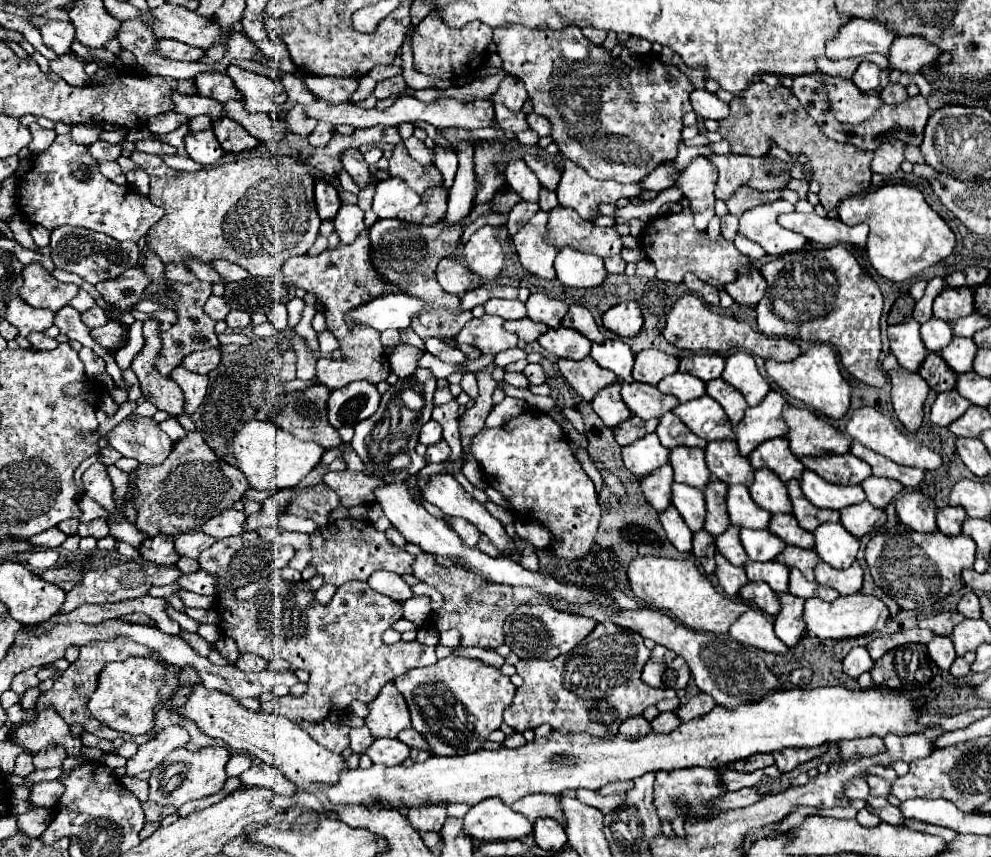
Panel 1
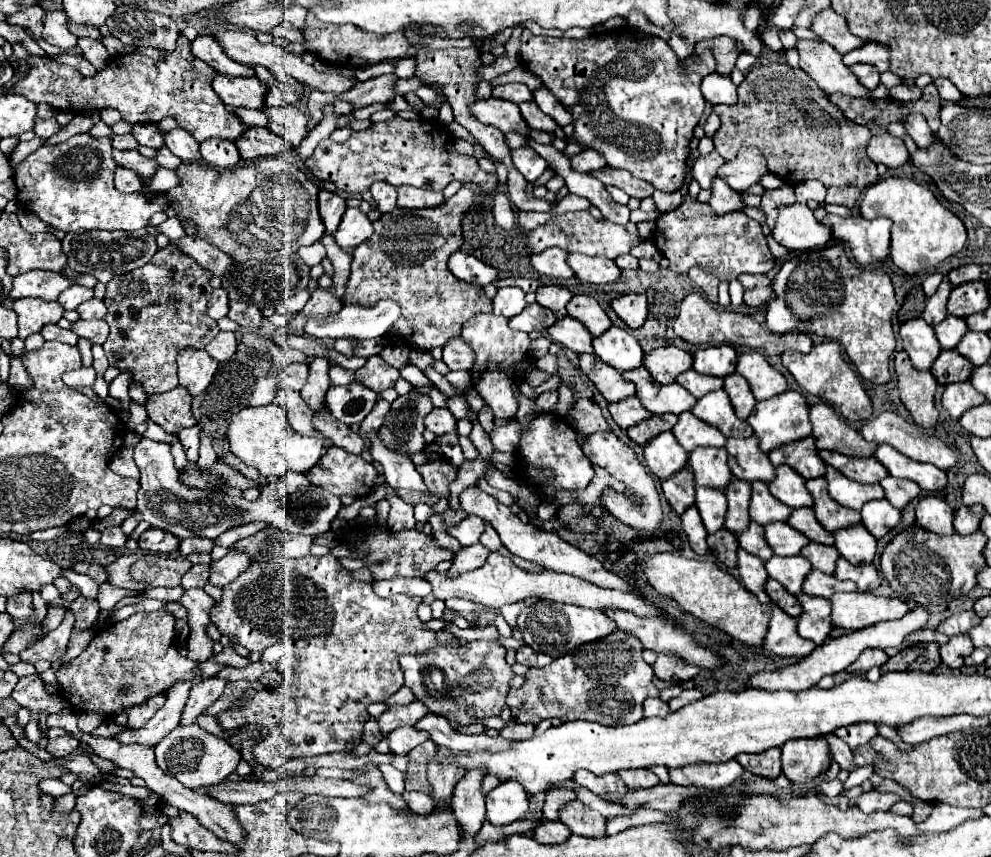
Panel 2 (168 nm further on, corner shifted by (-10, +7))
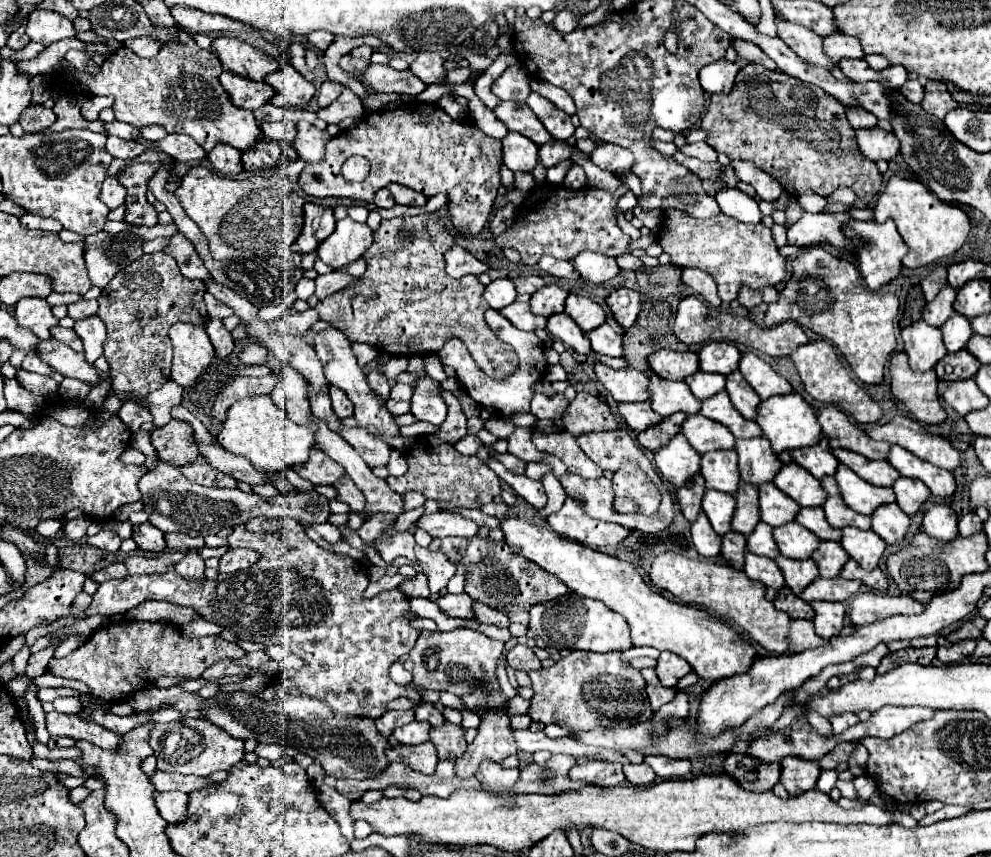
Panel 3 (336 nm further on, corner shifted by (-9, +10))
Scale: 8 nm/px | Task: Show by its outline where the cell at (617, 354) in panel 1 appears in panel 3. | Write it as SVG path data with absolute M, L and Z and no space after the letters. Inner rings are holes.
M608 323L588 331L586 337L592 343L592 351L602 353L602 355L610 355L610 357L624 357L622 337Z

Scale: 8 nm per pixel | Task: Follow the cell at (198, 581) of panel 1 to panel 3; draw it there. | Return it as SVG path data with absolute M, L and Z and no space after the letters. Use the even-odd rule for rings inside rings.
M228 549L222 557L220 557L220 573L234 573L240 569L246 569L250 565L254 565L258 561L258 553L250 551L250 549Z

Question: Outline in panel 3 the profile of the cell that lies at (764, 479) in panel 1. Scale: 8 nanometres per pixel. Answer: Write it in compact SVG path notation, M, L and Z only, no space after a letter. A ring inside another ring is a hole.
M794 461L782 465L778 475L774 477L774 485L792 497L800 507L820 507L826 499L826 493L820 487L820 481L812 477L806 469L796 465Z

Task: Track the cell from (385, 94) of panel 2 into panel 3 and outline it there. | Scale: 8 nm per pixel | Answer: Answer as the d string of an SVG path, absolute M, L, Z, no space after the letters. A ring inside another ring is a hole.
M346 87L332 105L318 111L318 117L326 123L340 123L346 117L362 117L362 101L350 87Z

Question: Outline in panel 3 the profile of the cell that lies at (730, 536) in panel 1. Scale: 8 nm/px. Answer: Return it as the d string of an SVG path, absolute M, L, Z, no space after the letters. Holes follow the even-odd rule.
M758 523L756 529L746 537L746 547L754 555L764 555L764 557L778 557L778 545L774 545L772 537L772 527L766 523Z

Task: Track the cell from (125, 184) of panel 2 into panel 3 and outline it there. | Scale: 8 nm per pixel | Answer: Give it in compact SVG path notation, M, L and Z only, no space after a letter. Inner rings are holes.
M118 175L106 177L106 181L102 185L102 201L106 201L106 205L110 205L110 209L116 209L126 201L126 187L118 181Z

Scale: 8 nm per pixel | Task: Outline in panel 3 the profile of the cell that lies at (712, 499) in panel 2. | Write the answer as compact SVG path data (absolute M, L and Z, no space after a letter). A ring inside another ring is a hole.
M706 489L702 499L702 509L708 515L712 529L718 535L730 531L730 517L734 513L734 497L730 493L718 493L714 489Z

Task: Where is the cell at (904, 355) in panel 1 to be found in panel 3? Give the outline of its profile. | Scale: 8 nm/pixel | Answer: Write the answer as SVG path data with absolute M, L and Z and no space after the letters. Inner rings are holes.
M916 321L902 329L904 351L910 357L914 371L930 371L948 353L942 343L938 327L930 327L926 321Z

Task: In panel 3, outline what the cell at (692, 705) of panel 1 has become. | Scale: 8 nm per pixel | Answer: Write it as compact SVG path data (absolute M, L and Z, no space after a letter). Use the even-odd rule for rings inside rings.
M678 691L676 697L674 697L670 703L662 705L662 707L654 713L654 717L658 717L658 721L662 721L662 717L670 717L670 715L674 715L674 717L688 717L688 709L690 709L688 695L686 695L684 691Z

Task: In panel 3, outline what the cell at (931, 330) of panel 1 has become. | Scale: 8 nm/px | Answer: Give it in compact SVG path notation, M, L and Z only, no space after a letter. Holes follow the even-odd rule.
M954 313L942 327L942 337L944 337L944 345L950 353L964 349L966 341L972 337L972 327L970 327L970 319L966 319L960 313Z

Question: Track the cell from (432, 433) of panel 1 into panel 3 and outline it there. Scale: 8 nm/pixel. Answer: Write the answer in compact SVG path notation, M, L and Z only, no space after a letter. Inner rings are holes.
M424 379L416 385L412 395L412 415L418 421L440 425L446 419L446 403L438 395L438 383Z

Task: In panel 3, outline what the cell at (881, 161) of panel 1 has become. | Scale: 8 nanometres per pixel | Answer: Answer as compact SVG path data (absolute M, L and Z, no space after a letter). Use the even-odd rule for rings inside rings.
M880 127L874 129L858 129L856 131L856 141L860 151L870 159L870 161L892 161L900 153L900 141L894 133L888 133Z

